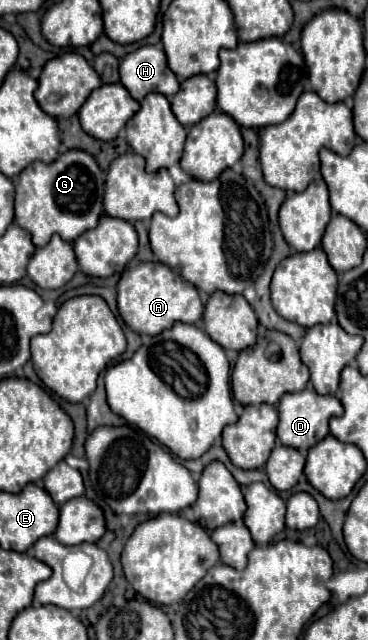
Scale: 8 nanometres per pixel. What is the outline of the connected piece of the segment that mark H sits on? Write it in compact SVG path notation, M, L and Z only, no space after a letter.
M145 45L121 59L121 83L135 101L147 93L173 97L179 91L179 79L167 65L167 55L161 45Z

